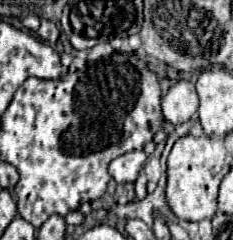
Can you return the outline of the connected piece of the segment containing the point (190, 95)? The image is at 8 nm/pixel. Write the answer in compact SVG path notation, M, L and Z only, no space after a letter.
M193 80L175 82L161 102L163 116L171 124L183 124L199 110L199 96Z

